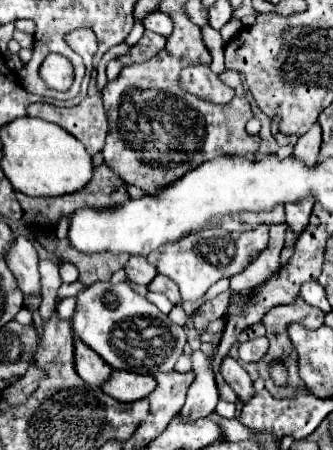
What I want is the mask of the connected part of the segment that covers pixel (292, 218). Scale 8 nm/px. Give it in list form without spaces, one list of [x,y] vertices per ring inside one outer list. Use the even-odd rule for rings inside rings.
[[[304,200],[298,204],[286,206],[286,224],[294,232],[296,238],[302,234],[302,230],[306,230],[310,216],[312,216],[312,206],[314,206],[312,200]]]

